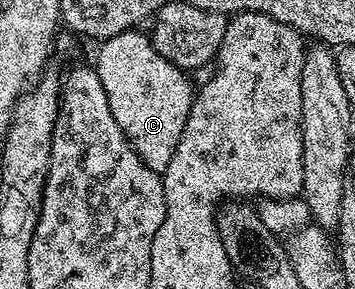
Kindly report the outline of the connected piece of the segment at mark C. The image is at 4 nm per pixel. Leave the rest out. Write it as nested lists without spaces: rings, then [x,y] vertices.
[[[139,29],[122,31],[120,35],[102,40],[98,44],[99,56],[93,60],[93,66],[101,77],[105,97],[109,97],[109,109],[113,113],[113,121],[121,125],[121,133],[125,133],[131,148],[138,153],[141,161],[149,165],[149,169],[162,173],[177,149],[177,141],[181,141],[181,133],[191,112],[193,84],[188,72],[165,61],[165,57],[161,57],[161,53],[157,53],[157,49],[151,44],[150,38],[141,32]]]

